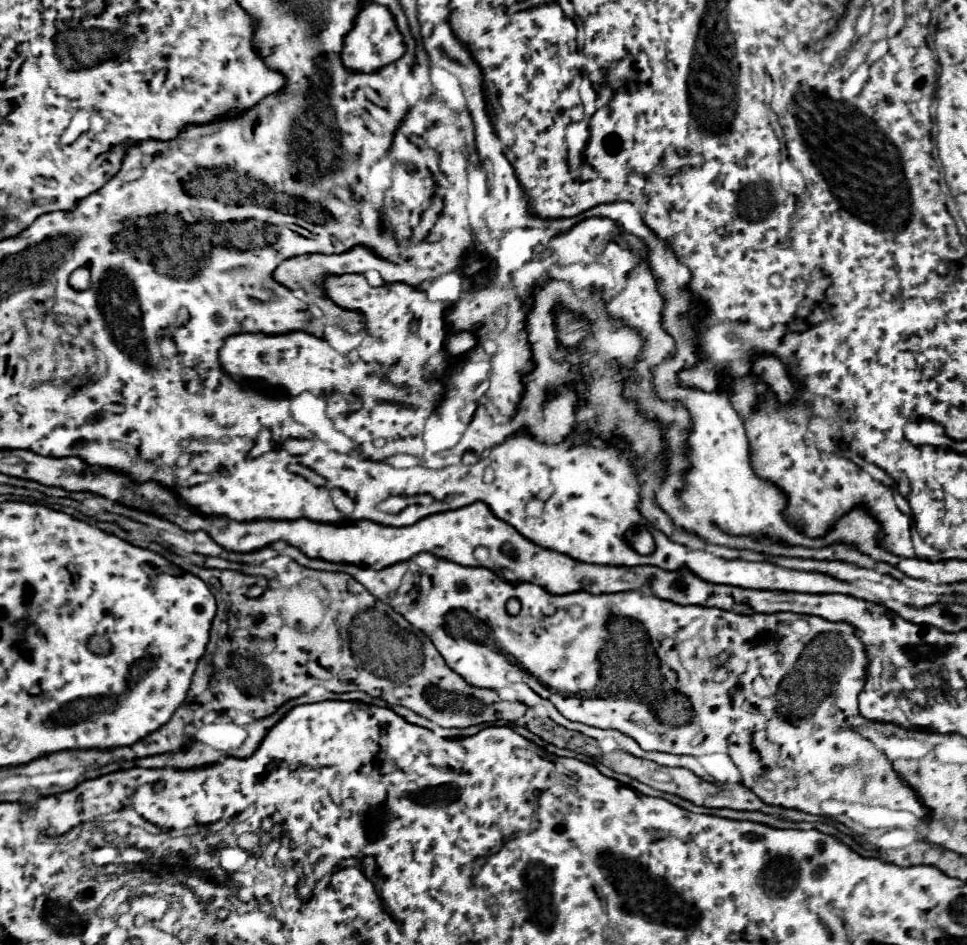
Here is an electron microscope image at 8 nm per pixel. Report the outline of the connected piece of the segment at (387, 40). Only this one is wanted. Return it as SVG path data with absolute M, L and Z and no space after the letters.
M366 2L360 16L356 18L352 32L344 40L344 52L342 52L344 66L356 68L358 72L374 72L376 68L382 68L384 64L398 60L402 54L404 54L404 42L402 34L396 28L396 22L392 20L392 14L380 4Z

